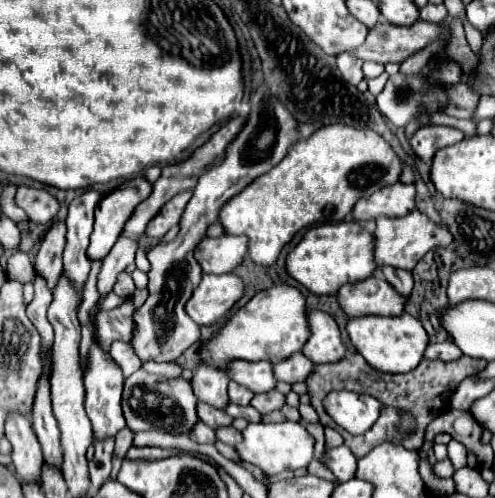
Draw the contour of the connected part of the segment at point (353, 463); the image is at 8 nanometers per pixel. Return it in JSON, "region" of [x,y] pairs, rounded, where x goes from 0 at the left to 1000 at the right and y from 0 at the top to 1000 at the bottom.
{"region":[[[681,896],[681,900],[657,900],[648,932],[665,940],[685,968],[701,968],[717,956],[721,944],[721,920],[701,904],[701,896]]]}

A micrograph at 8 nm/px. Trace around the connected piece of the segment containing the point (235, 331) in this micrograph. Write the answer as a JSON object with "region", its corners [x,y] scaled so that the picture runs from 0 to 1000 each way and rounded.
{"region":[[[564,570],[539,582],[527,582],[523,590],[515,590],[491,618],[483,618],[475,631],[467,631],[459,639],[459,647],[418,683],[406,691],[402,699],[402,719],[406,727],[426,727],[446,743],[459,743],[459,727],[475,723],[475,719],[491,719],[495,727],[527,727],[531,719],[539,719],[539,727],[556,731],[568,727],[572,719],[580,719],[592,707],[604,707],[612,699],[612,691],[624,679],[624,659],[620,659],[620,635],[616,635],[616,594],[580,570]]]}

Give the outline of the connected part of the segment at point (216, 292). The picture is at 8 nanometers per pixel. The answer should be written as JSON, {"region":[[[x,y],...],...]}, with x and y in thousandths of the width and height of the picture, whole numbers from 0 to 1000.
{"region":[[[410,550],[374,622],[402,655],[430,655],[491,594],[491,566],[475,550]]]}

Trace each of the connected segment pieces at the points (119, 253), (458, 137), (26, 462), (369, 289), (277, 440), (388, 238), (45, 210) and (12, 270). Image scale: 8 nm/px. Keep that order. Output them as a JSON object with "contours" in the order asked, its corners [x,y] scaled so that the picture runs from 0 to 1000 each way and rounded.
{"contours":[[[[240,478],[232,486],[232,494],[224,498],[224,506],[208,518],[208,530],[204,530],[204,542],[200,542],[200,554],[196,554],[200,602],[196,602],[196,610],[180,627],[180,639],[184,639],[184,655],[188,659],[192,659],[192,631],[204,622],[200,610],[228,582],[228,570],[236,562],[236,550],[248,546],[261,534],[261,526],[273,522],[273,502],[277,502],[277,486],[269,486],[261,478]]],[[[859,253],[834,269],[830,297],[859,329],[867,329],[875,321],[875,309],[887,297],[931,285],[935,277],[939,277],[939,269],[911,253]]],[[[22,831],[10,855],[10,880],[22,888],[22,924],[34,952],[51,968],[79,968],[79,948],[87,936],[87,912],[79,904],[79,884],[63,859],[63,847],[42,831]]],[[[745,554],[729,566],[697,570],[681,586],[681,606],[705,639],[741,631],[806,635],[814,627],[818,598],[806,594],[770,554]]],[[[564,847],[564,851],[503,851],[491,863],[491,888],[483,888],[475,896],[475,904],[483,908],[483,916],[527,940],[535,952],[564,952],[576,944],[608,944],[620,940],[624,928],[632,924],[632,908],[636,908],[636,880],[620,867],[620,859],[604,847]]],[[[834,422],[822,434],[810,438],[762,438],[762,458],[754,466],[758,478],[758,530],[766,538],[794,534],[810,542],[834,542],[842,526],[879,494],[907,494],[917,482],[913,470],[895,458],[875,450],[859,430]]],[[[38,373],[30,402],[55,426],[55,434],[91,434],[91,446],[99,446],[99,438],[107,438],[123,414],[95,382],[59,373]]],[[[26,502],[26,510],[14,522],[14,558],[26,558],[42,570],[67,570],[71,566],[71,538],[59,522],[59,514],[46,502]]]]}

